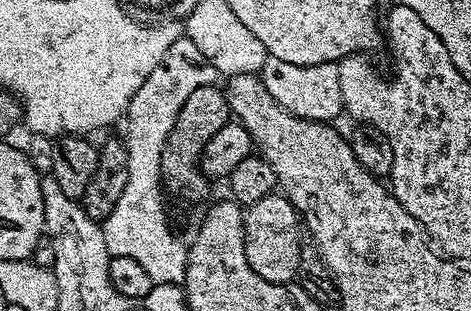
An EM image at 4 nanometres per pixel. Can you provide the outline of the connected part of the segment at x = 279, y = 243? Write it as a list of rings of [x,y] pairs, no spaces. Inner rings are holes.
[[[284,194],[264,196],[263,198],[259,198],[259,202],[248,205],[244,209],[244,214],[245,254],[251,270],[255,270],[255,274],[259,274],[259,278],[263,278],[272,284],[292,285],[296,281],[293,279],[298,279],[301,270],[301,246],[303,243],[301,232],[303,236],[303,228],[299,223],[299,213],[294,208],[293,203],[289,201],[289,197]]]

